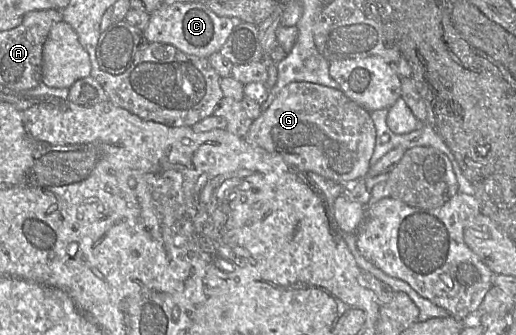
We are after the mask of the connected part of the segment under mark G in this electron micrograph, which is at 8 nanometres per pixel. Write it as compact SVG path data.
M292 82L280 91L268 109L253 120L244 139L281 157L299 171L314 172L339 184L352 184L368 176L376 129L370 111L350 100L341 90L310 82Z

